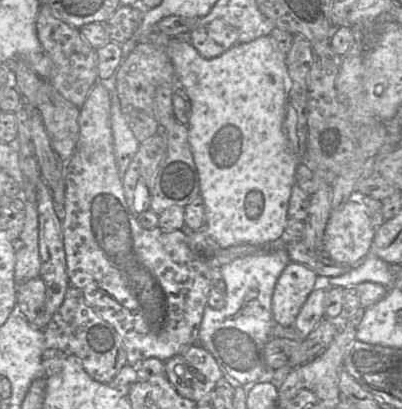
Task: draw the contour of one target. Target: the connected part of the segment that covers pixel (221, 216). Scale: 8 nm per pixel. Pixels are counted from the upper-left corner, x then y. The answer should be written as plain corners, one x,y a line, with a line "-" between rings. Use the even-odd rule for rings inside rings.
270,35
234,45
210,59
202,57
190,40
182,37
170,38
166,51
177,83
184,88
191,101
187,127
205,207
203,231
222,248
240,244
278,244
285,238
289,201
300,163
286,140
282,125
290,91
286,55
278,49

